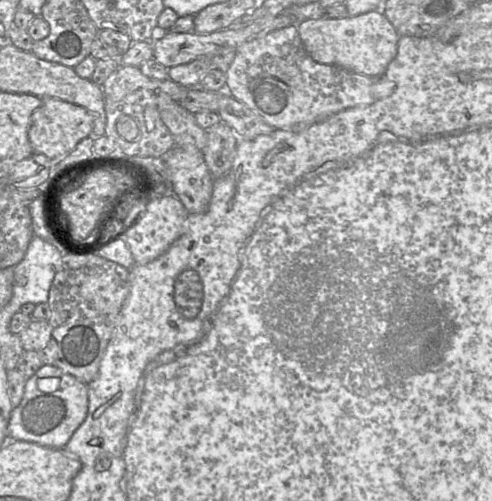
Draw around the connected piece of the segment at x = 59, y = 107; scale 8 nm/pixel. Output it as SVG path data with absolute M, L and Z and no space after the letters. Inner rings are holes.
M41 97L42 105L31 116L28 138L34 153L59 160L68 155L84 138L90 137L94 126L93 116L83 107L52 97Z

